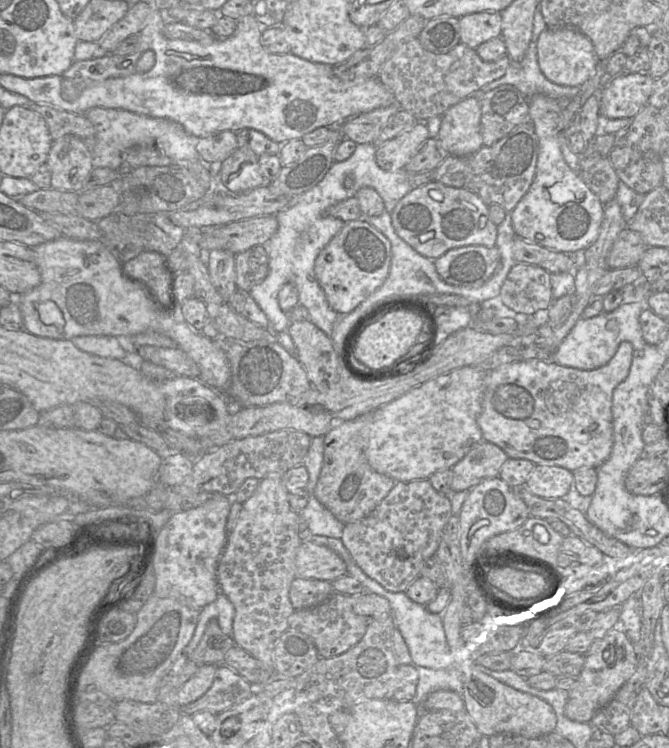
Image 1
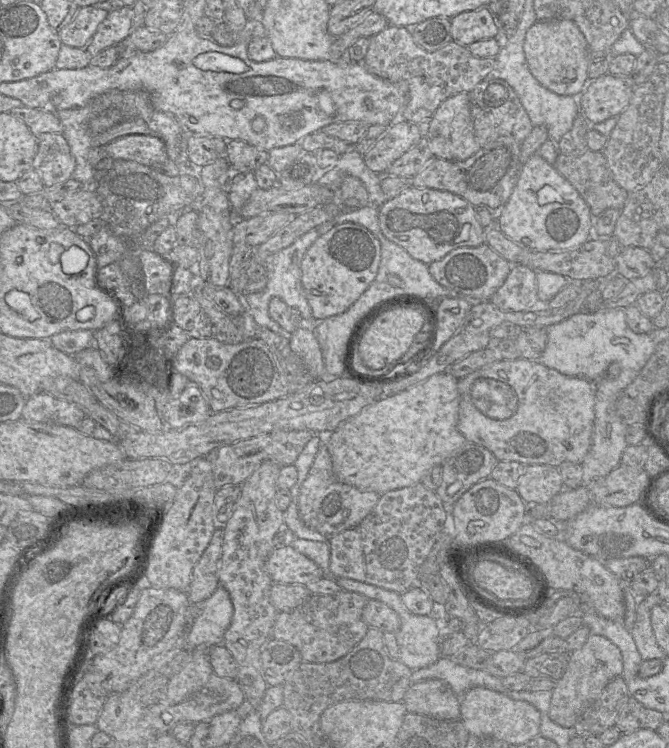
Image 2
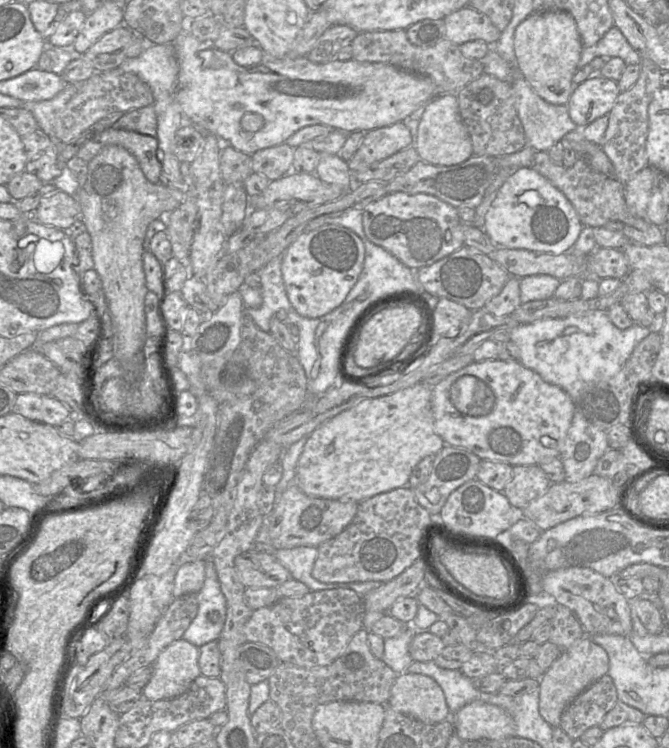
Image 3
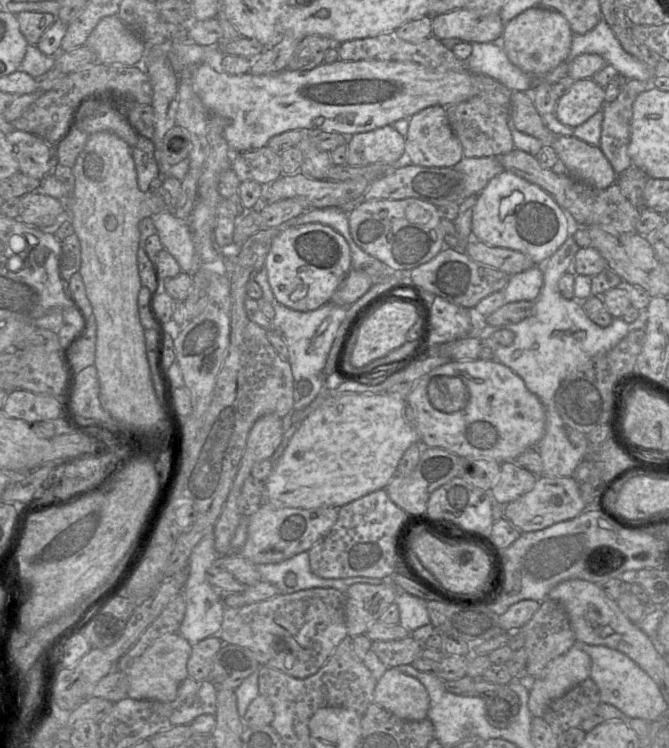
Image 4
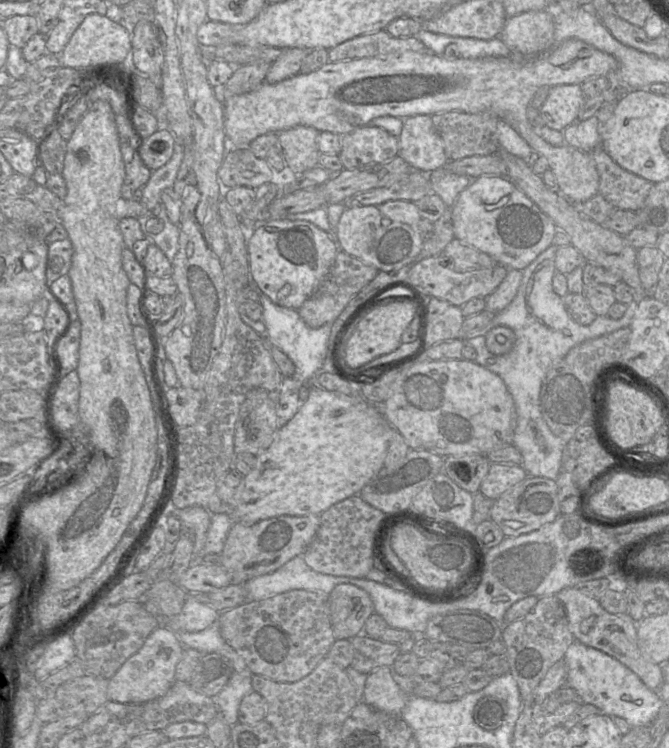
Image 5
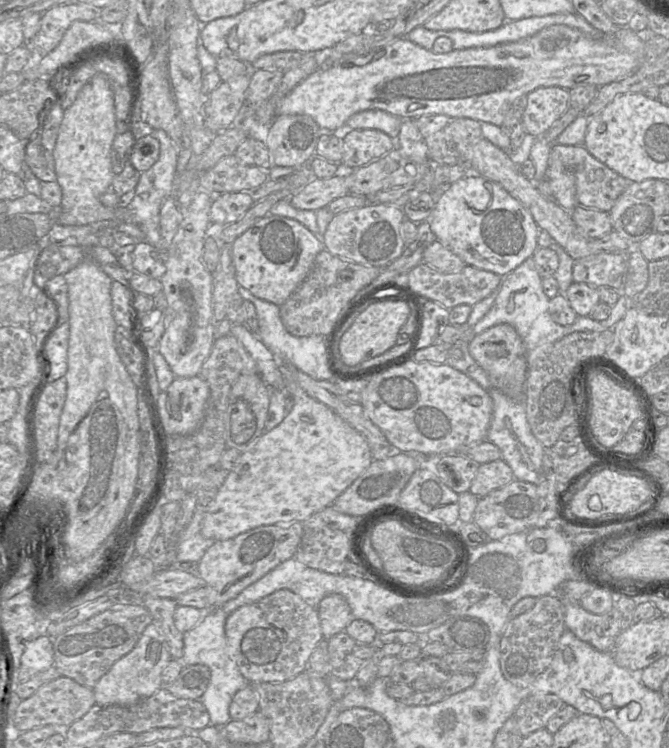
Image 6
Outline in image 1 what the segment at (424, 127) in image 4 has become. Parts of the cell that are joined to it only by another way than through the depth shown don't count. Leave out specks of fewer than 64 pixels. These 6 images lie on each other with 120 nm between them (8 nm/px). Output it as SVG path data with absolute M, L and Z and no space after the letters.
M468 96L445 111L437 138L449 156L468 156L483 146L480 120L481 104L475 96Z

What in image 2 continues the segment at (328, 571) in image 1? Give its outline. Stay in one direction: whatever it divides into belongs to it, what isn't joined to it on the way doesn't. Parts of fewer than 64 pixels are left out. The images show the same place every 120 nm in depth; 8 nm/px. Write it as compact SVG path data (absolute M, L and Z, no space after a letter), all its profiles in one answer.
M291 546L274 549L265 562L273 583L303 584L318 581L325 574L311 559Z

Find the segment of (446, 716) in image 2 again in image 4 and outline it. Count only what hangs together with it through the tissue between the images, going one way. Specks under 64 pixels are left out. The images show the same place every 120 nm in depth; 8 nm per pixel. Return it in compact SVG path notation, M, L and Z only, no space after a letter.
M394 667L377 680L373 703L402 719L421 721L427 719L430 697L418 679Z

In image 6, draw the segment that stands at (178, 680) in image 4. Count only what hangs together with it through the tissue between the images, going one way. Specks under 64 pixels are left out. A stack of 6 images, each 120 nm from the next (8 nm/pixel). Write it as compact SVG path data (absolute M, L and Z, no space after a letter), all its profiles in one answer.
M154 622L150 623L134 648L117 660L92 688L96 704L131 706L152 696L163 687L161 675L171 660L168 644Z

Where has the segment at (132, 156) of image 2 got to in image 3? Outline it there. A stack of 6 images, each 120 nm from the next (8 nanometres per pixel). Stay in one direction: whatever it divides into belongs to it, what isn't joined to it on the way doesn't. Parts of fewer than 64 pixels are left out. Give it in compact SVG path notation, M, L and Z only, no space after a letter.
M111 127L85 140L76 157L88 163L103 147L109 145L125 148L136 158L146 179L153 184L159 182L162 166L157 159L158 140L156 137Z

